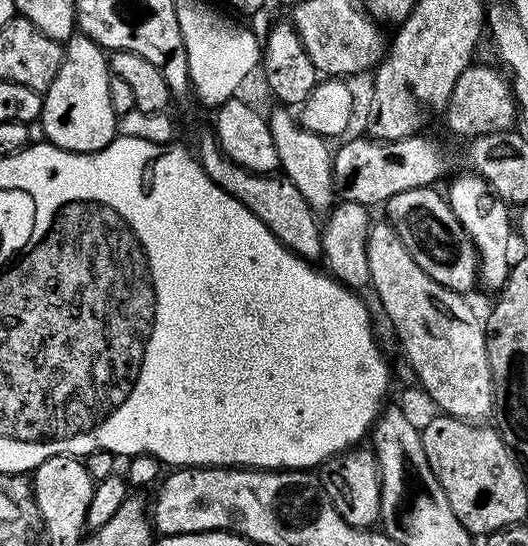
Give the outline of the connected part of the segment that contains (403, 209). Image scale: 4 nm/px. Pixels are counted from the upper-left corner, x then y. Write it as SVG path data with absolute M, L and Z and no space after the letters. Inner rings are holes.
M433 187L413 188L403 190L400 194L392 194L392 198L384 205L385 219L396 230L400 242L404 242L404 250L408 250L408 254L412 254L416 266L420 266L420 270L424 270L424 274L428 274L428 278L440 282L440 286L444 286L448 290L466 294L469 293L468 290L473 284L479 283L478 252L474 249L474 243L471 242L464 226L450 209L449 199L443 193L441 196L440 193L434 191L438 190Z

